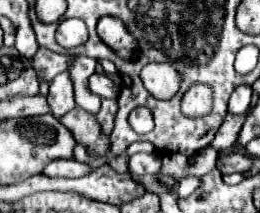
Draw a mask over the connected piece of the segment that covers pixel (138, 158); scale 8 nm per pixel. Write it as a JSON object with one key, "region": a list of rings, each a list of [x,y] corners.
{"region":[[[137,153],[129,157],[129,169],[137,175],[145,173],[159,173],[161,169],[161,155],[159,153]]]}

